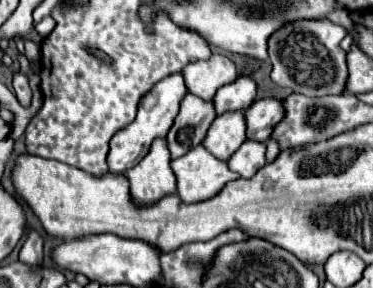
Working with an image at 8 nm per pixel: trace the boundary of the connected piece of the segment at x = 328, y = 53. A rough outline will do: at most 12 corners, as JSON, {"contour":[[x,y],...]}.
{"contour":[[287,23],[269,39],[273,83],[343,95],[345,29]]}

